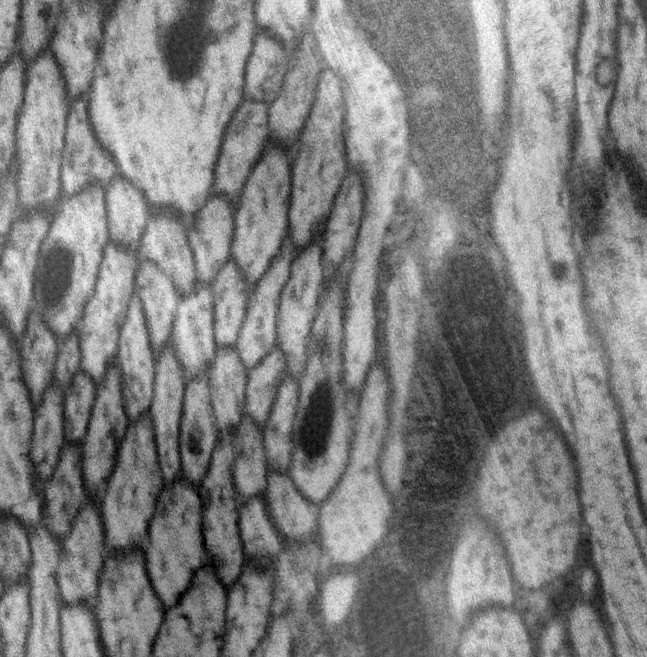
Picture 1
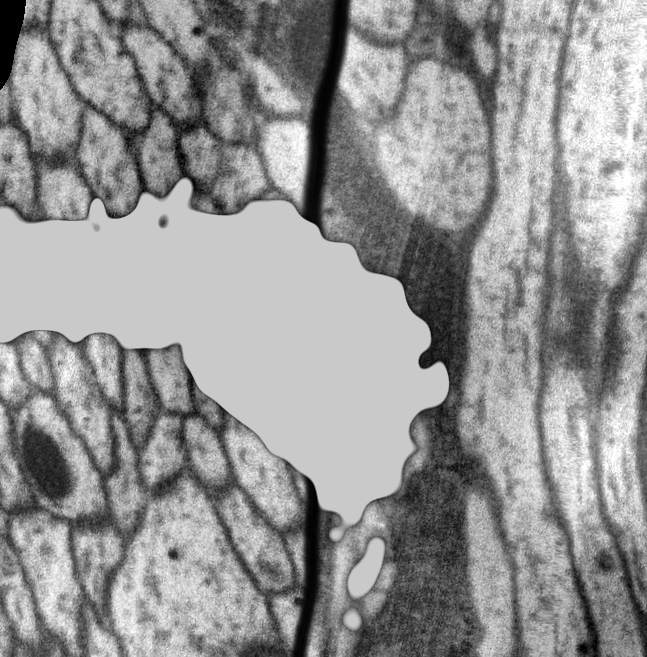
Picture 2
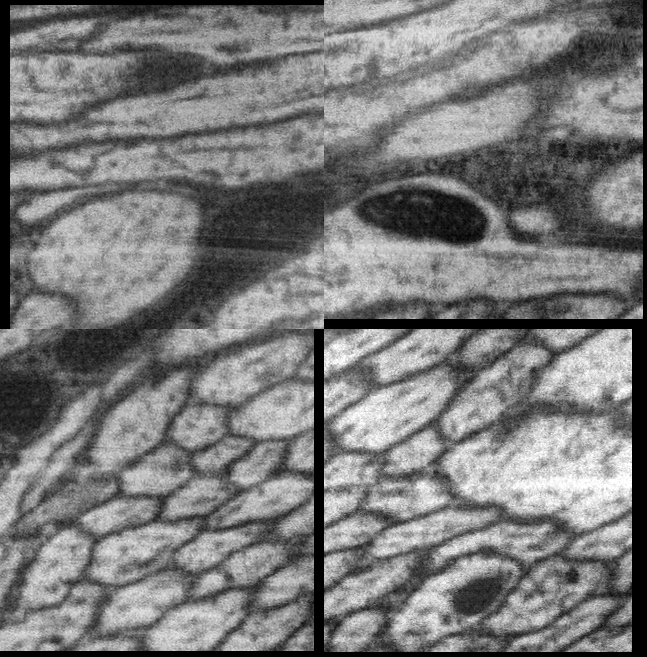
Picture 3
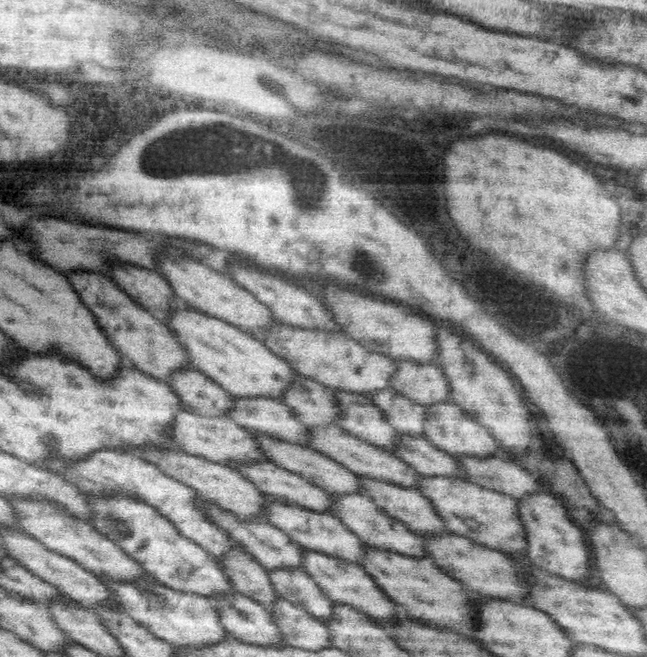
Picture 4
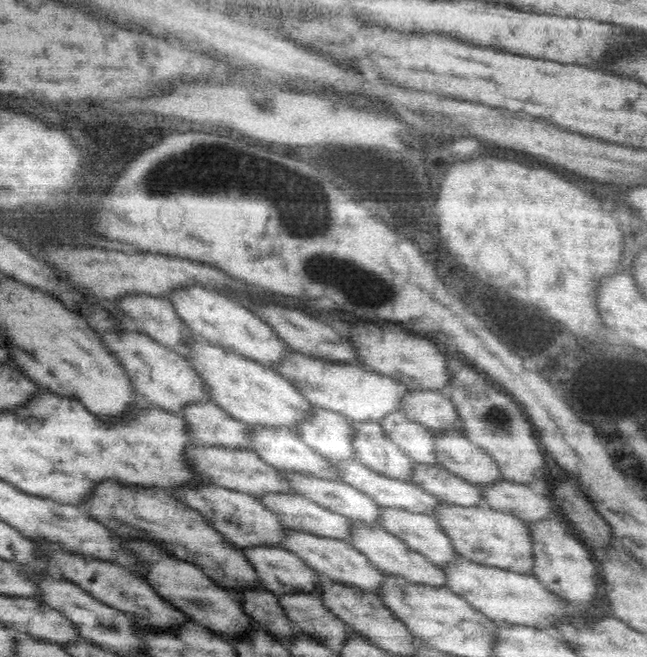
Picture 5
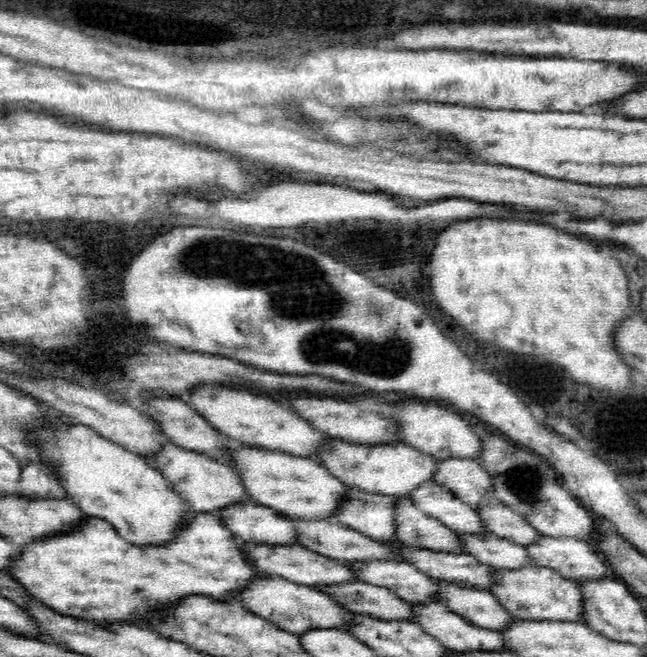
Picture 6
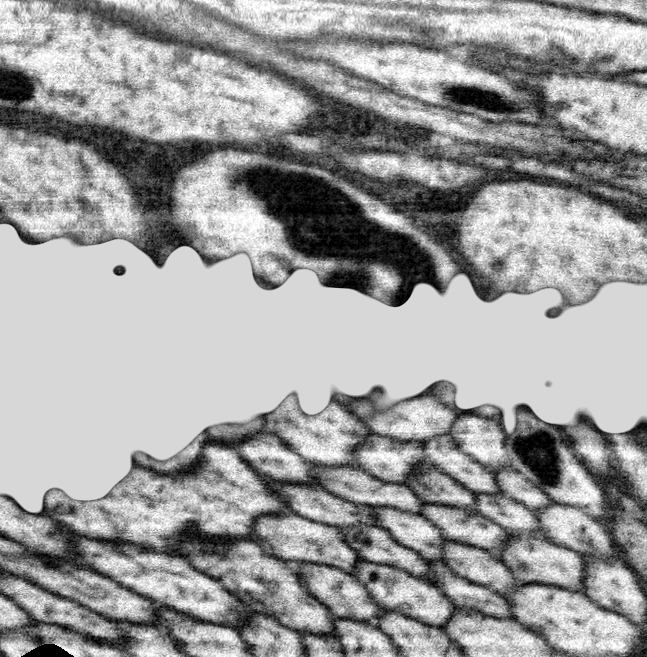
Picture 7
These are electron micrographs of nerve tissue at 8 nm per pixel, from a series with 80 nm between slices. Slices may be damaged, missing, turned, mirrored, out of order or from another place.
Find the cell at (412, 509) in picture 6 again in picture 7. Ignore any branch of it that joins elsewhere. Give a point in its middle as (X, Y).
(433, 487)

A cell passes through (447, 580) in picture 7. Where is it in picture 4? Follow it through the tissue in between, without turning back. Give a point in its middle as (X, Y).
(361, 515)

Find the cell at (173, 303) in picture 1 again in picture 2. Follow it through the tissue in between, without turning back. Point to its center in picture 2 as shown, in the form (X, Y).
(141, 402)

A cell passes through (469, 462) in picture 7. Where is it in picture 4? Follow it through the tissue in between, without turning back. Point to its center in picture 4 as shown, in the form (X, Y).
(407, 418)

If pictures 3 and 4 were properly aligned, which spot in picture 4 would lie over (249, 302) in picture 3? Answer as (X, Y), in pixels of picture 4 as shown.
(387, 236)

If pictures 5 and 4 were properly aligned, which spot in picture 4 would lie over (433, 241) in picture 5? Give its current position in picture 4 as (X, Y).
(439, 225)

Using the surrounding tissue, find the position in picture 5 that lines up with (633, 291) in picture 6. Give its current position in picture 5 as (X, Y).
(635, 258)

